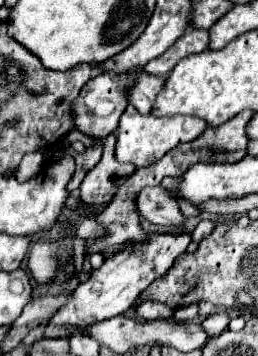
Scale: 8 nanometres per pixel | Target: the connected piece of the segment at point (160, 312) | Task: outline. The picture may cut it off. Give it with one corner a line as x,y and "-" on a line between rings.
146,301
138,306
135,311
137,320
154,320
157,318
172,317
174,310
163,303
155,301

